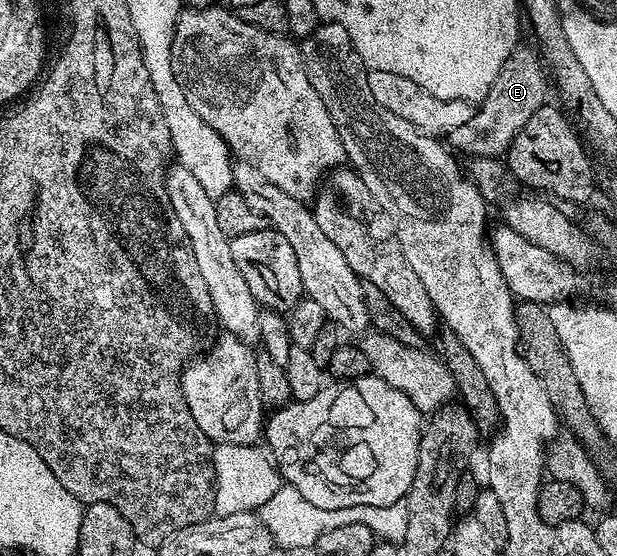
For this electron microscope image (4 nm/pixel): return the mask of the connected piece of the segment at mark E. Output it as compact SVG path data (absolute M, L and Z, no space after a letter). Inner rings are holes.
M535 47L528 48L524 52L524 64L509 62L502 66L498 78L494 78L494 86L490 86L483 100L479 101L478 107L473 111L470 122L458 126L458 130L450 130L446 137L449 149L457 153L465 152L465 157L495 156L503 157L508 148L518 138L518 130L526 126L526 121L546 102L544 96L548 92L549 77L546 74L542 56ZM540 62L542 65L540 65ZM460 151L460 152L459 152Z

